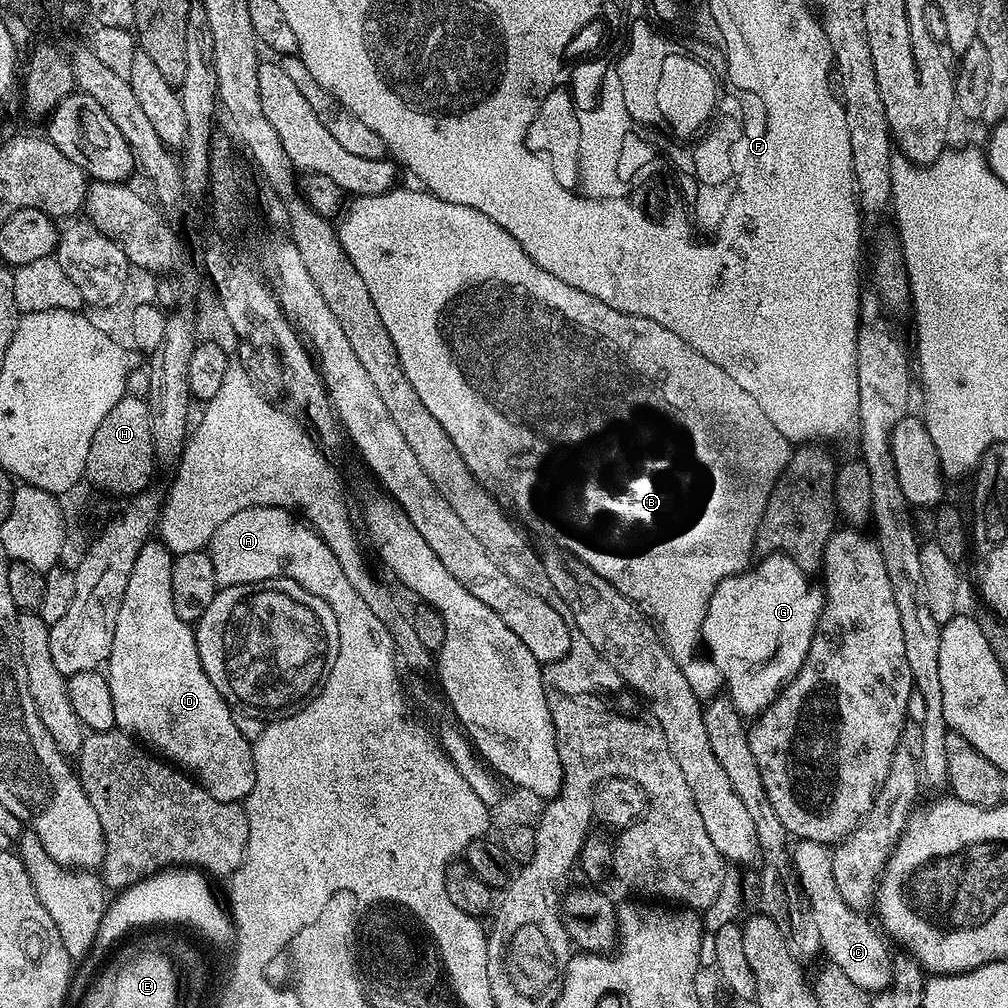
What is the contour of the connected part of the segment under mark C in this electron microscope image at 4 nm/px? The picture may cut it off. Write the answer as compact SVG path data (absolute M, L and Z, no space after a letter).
M796 840L790 848L790 859L796 880L808 899L808 905L812 907L820 946L823 955L828 955L827 963L838 966L838 970L844 971L846 978L850 978L850 982L864 992L883 992L892 982L893 953L888 952L884 945L885 937L878 931L877 925L873 921L872 925L867 915L855 912L846 906L846 902L842 902L842 894L838 894L838 886L834 883L832 848L813 840Z

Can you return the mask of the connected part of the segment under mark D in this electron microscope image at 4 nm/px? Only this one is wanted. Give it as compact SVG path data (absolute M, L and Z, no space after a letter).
M156 538L149 539L142 550L138 550L138 558L134 558L134 570L130 570L130 582L126 582L122 606L118 606L114 642L106 661L108 685L114 697L116 728L195 778L211 796L218 798L218 802L243 802L250 790L254 790L256 763L252 757L252 744L234 724L233 705L218 694L214 682L210 682L206 670L202 670L193 625L178 618L178 610L174 610L173 559L168 547Z

